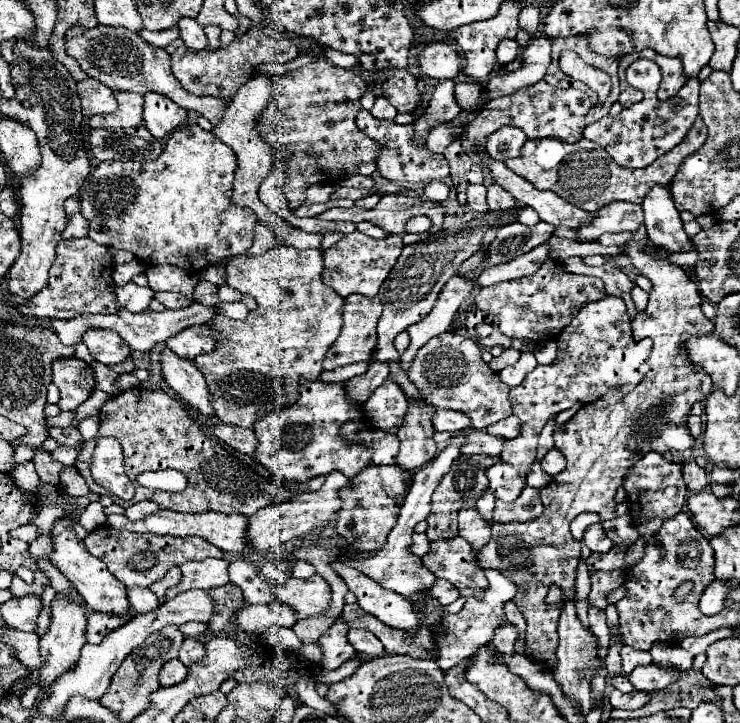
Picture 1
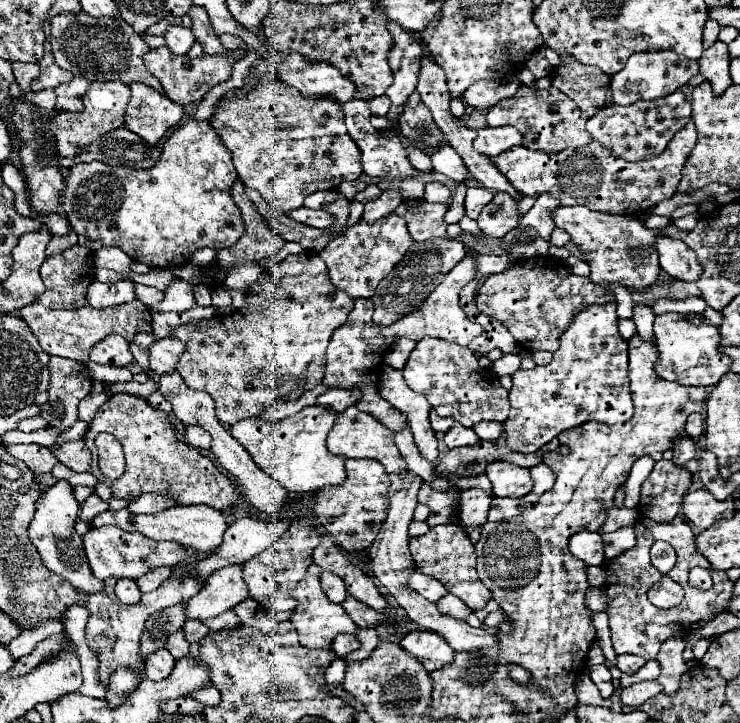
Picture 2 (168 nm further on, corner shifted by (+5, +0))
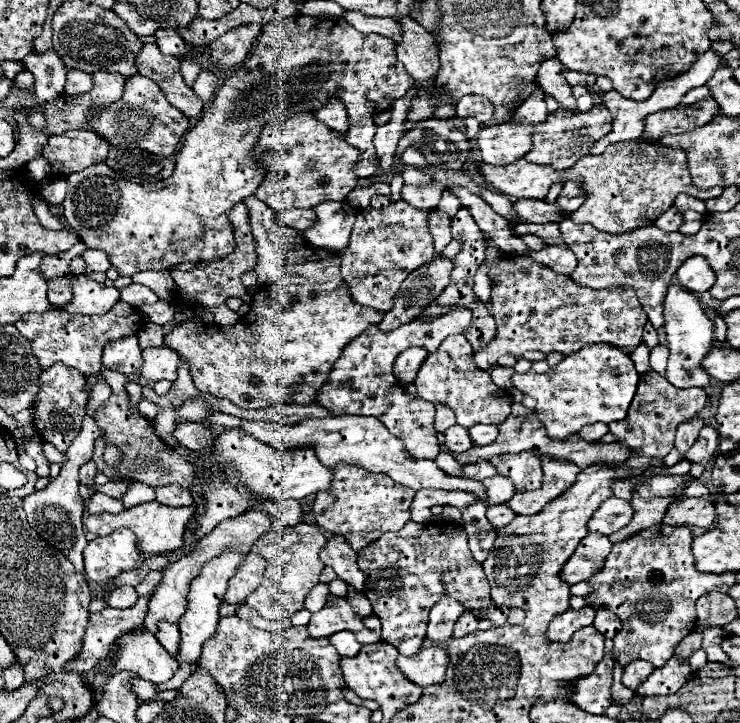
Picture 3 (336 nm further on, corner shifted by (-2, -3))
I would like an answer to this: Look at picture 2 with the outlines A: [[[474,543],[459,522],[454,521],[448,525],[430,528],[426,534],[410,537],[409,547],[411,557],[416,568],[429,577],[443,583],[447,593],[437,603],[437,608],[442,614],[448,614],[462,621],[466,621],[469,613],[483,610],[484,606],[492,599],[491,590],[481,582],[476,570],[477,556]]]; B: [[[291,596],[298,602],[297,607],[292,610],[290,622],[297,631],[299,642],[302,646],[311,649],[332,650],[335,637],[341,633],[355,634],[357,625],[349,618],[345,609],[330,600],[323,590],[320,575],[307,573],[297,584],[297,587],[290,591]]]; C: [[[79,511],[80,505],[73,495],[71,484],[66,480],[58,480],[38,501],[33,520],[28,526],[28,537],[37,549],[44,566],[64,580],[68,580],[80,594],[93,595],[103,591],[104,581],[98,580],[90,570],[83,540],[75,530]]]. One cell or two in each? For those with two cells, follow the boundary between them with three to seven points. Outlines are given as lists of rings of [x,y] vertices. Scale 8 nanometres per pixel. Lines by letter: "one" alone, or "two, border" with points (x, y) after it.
A: two, border (447, 593), (450, 592), (458, 597), (472, 612)
B: one
C: one

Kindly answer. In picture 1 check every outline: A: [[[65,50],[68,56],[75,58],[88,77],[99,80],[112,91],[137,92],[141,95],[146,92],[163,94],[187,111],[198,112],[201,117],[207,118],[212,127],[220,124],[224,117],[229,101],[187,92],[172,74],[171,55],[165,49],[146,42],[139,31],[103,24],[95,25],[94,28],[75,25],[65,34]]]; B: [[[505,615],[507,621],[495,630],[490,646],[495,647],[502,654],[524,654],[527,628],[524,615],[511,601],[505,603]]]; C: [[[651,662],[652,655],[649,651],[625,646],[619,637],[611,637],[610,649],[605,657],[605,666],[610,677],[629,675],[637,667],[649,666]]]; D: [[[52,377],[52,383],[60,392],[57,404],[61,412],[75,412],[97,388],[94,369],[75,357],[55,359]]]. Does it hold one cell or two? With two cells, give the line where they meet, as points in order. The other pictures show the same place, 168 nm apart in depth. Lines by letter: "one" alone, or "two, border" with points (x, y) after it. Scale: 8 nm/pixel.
A: one
B: two, border (507, 620), (517, 632), (513, 645), (515, 652)
C: two, border (623, 645), (619, 649), (622, 673)
D: one

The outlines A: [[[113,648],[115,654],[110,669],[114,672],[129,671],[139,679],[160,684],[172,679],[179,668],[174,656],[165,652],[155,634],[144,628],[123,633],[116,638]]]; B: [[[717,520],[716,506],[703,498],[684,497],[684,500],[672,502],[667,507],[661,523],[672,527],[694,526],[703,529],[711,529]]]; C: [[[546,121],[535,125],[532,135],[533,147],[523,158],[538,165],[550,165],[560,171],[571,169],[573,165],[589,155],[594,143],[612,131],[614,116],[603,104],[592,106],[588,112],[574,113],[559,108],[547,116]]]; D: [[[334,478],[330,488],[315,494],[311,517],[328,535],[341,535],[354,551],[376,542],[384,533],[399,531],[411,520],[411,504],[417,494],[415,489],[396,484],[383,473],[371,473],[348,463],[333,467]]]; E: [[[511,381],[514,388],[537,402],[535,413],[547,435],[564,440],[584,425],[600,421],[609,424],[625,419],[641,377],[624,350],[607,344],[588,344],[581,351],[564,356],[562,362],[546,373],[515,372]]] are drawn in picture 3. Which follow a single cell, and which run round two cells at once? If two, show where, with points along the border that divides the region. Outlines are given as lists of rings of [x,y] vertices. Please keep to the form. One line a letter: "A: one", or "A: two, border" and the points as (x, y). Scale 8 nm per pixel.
A: one
B: one
C: one
D: one
E: one

